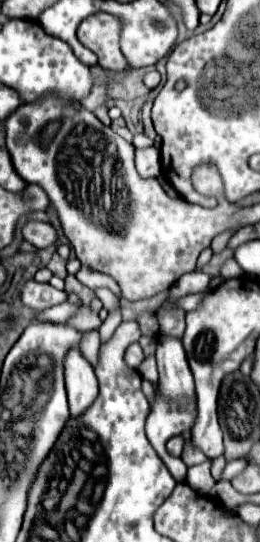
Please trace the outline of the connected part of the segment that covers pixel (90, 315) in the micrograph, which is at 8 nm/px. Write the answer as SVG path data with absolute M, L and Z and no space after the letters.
M80 305L78 313L68 321L68 325L72 325L74 329L78 329L82 333L96 329L96 323L98 323L98 313L92 311L88 305Z

